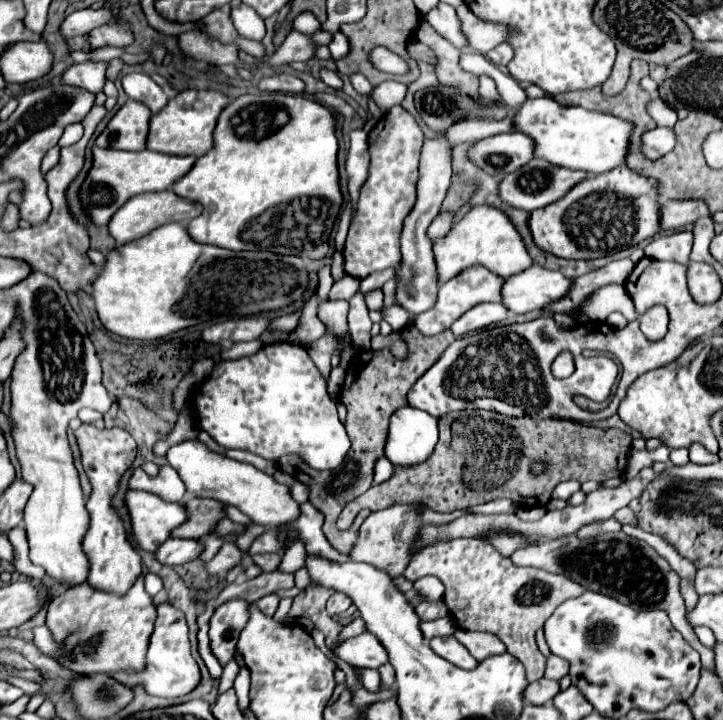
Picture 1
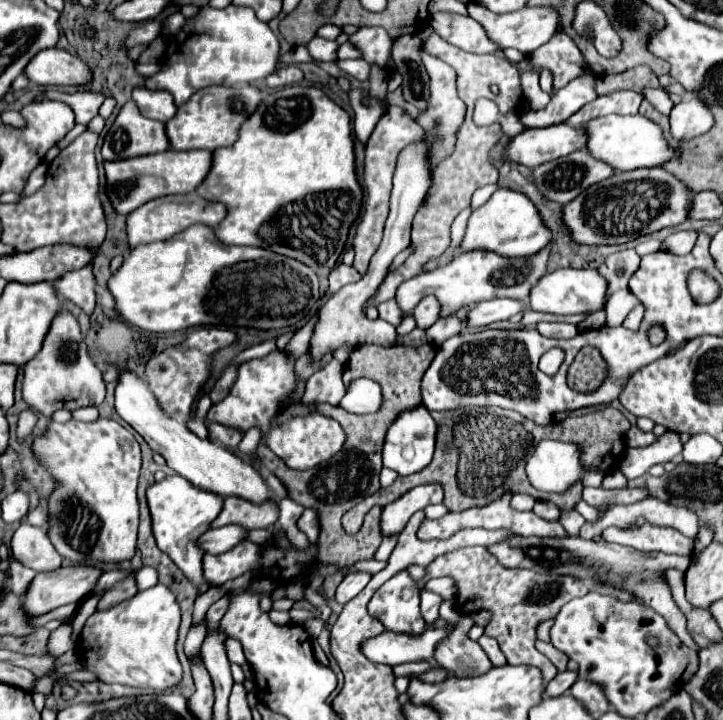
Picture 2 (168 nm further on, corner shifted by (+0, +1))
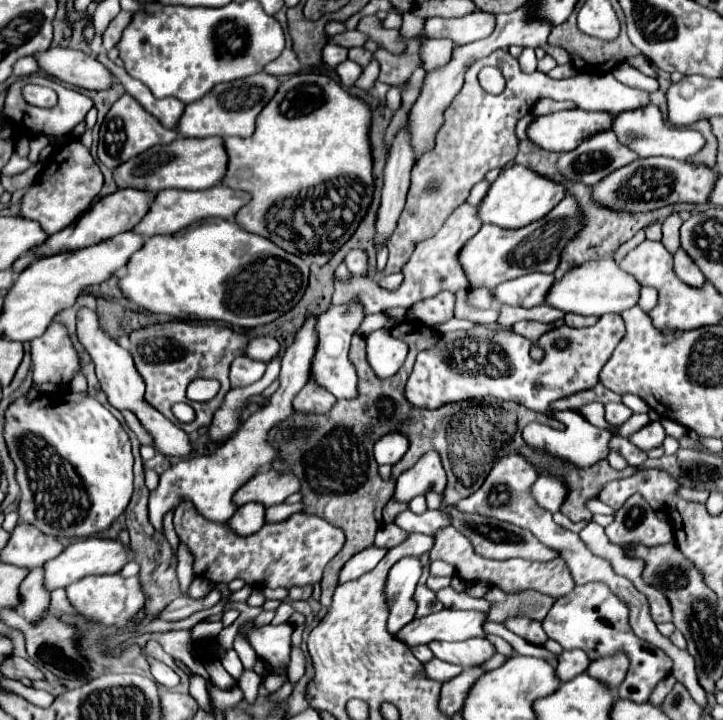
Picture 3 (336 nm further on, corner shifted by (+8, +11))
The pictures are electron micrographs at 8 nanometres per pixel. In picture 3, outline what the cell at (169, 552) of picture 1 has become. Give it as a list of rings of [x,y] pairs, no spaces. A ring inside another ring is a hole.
[[[245,503],[229,519],[229,525],[235,533],[241,533],[241,535],[251,535],[251,533],[259,531],[265,525],[265,505]]]

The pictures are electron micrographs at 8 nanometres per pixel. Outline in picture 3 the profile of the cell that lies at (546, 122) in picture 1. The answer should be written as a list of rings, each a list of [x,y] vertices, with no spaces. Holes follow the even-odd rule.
[[[655,105],[619,113],[615,123],[613,123],[613,131],[617,133],[619,141],[623,145],[627,145],[629,149],[633,149],[639,157],[659,157],[661,155],[661,157],[673,157],[679,161],[687,161],[695,153],[699,153],[705,145],[705,137],[699,131],[693,131],[689,127],[667,125],[663,119],[663,113]]]

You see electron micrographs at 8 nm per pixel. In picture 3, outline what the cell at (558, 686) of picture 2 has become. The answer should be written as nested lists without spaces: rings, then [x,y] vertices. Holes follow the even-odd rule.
[[[573,649],[573,651],[563,651],[559,655],[559,665],[557,665],[557,677],[561,681],[569,681],[577,675],[581,675],[583,671],[587,671],[589,665],[589,657],[587,653],[583,653],[581,649]]]

